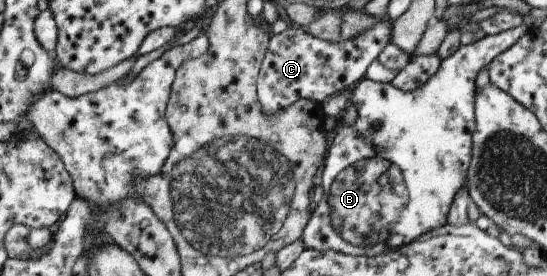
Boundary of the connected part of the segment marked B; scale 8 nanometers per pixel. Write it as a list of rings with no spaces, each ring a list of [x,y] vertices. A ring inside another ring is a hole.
[[[521,24],[460,45],[452,55],[440,61],[437,71],[415,91],[404,92],[390,82],[374,82],[365,77],[352,86],[347,103],[357,111],[355,121],[353,125],[339,124],[328,137],[316,196],[317,205],[310,213],[300,237],[303,249],[375,257],[393,247],[409,245],[424,233],[445,225],[451,203],[455,201],[455,193],[466,187],[465,173],[471,161],[471,135],[475,131],[473,101],[477,73],[483,67],[488,67],[488,63],[509,49],[526,32]],[[397,207],[401,207],[399,219],[387,229],[387,223],[393,219],[393,215],[383,215],[381,211],[391,213]]]

